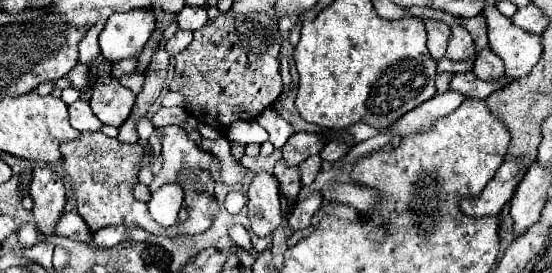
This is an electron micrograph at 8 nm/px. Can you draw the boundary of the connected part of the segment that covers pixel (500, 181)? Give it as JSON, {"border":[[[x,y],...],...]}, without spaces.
{"border":[[[518,159],[512,161],[504,161],[496,175],[492,177],[492,181],[484,187],[484,191],[480,193],[480,197],[472,199],[462,199],[460,201],[460,209],[470,215],[470,217],[486,217],[486,215],[498,215],[502,205],[506,201],[512,199],[514,189],[518,185],[518,177],[516,173],[522,169]]]}

